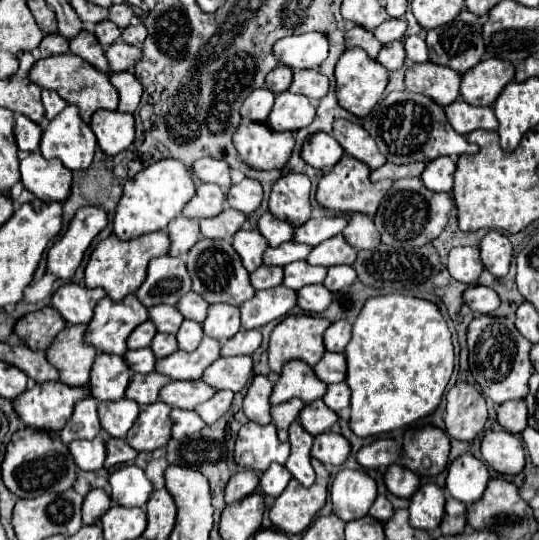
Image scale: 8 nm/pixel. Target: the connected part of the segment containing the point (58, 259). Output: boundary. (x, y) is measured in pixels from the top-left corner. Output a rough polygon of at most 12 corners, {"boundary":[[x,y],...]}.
{"boundary":[[81,208],[47,254],[47,272],[73,278],[105,228],[101,208]]}

